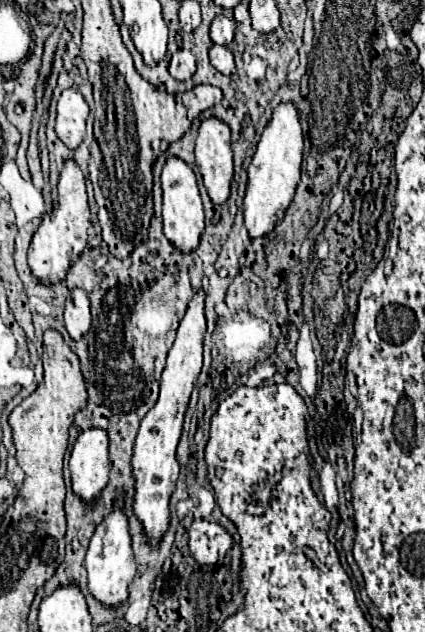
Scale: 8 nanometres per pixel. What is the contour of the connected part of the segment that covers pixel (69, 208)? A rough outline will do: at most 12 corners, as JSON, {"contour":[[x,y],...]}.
{"contour":[[66,160],[58,198],[38,226],[28,266],[60,282],[88,242],[80,166]]}

